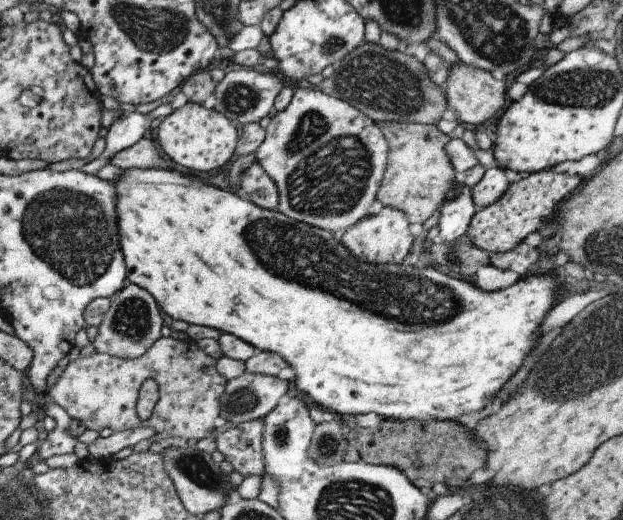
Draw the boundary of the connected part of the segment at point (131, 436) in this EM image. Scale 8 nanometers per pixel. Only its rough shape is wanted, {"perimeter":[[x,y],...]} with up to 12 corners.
{"perimeter":[[137,427],[97,437],[87,445],[92,459],[107,460],[141,439],[153,440],[153,428]]}

